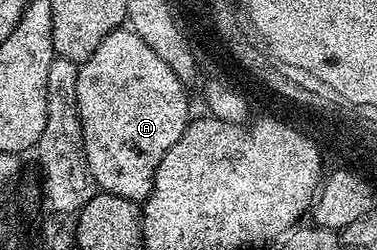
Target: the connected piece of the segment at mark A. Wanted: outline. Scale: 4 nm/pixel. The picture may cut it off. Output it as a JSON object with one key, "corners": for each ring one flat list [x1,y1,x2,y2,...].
{"corners":[[130,28,112,30,92,56,80,63,75,84,85,159,96,189,138,204,149,197,163,156,181,139,191,121,191,105,180,83,181,74,173,71,168,60,155,47,148,46,141,36]]}

